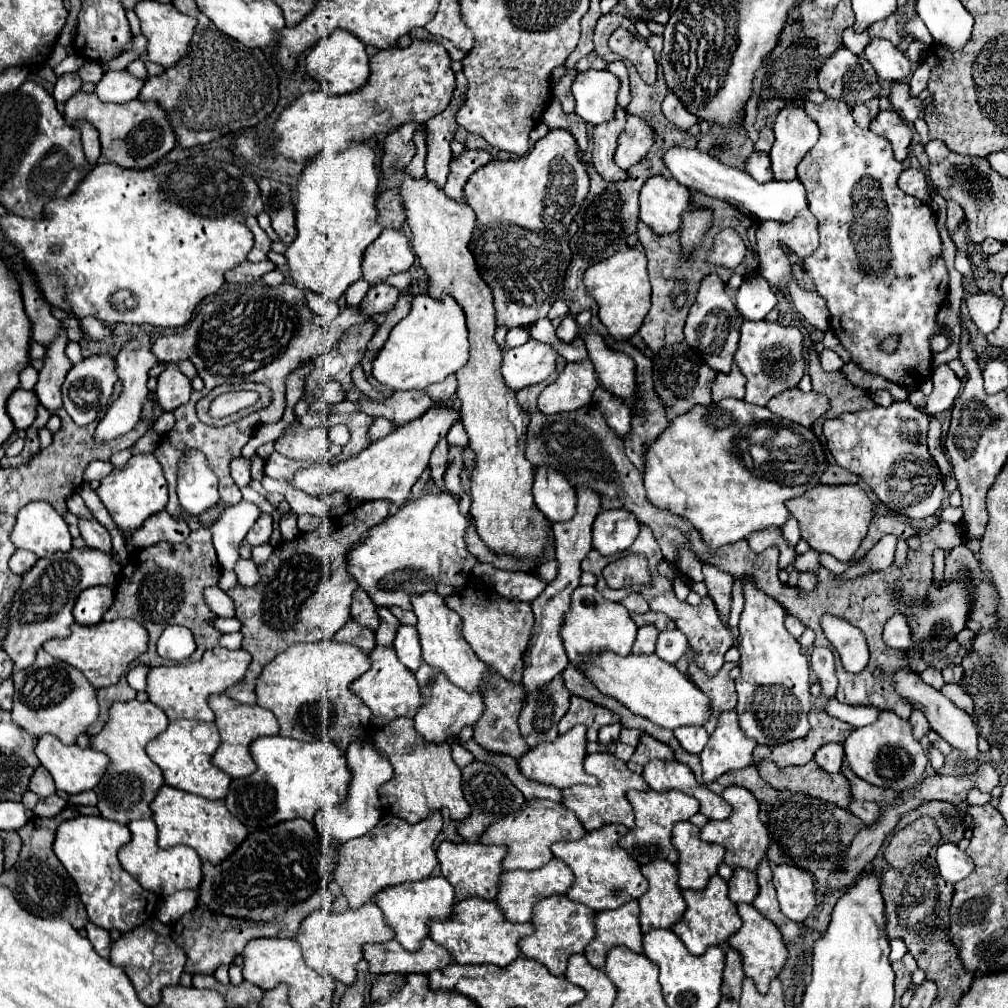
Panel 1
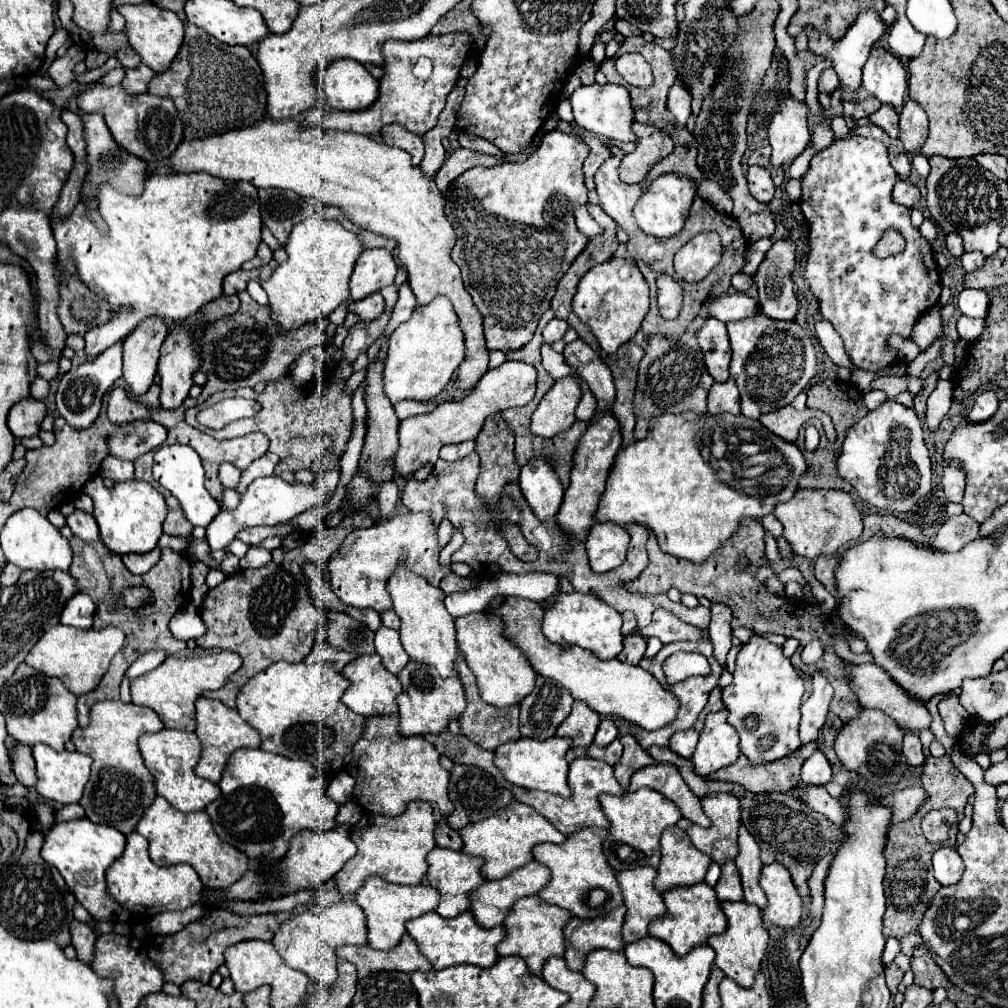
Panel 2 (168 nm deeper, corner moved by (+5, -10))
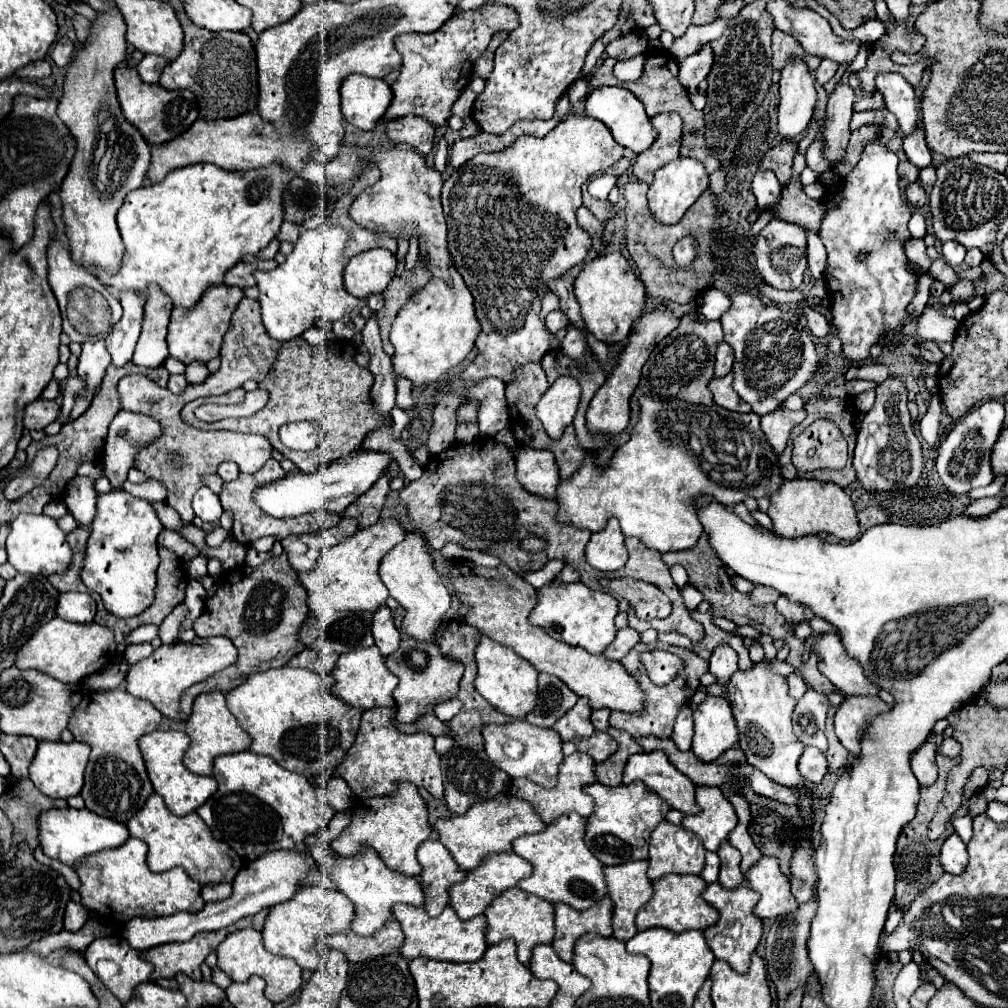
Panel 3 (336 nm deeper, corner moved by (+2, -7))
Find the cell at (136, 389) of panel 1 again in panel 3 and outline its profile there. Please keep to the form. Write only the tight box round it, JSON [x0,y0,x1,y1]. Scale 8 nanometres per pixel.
[132,288,172,368]

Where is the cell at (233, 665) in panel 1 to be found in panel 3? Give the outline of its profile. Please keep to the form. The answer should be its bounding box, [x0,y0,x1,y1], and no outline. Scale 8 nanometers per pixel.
[126,636,238,722]

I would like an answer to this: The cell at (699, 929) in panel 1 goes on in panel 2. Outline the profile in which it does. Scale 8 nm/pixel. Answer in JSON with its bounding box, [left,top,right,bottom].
[649,883,727,955]

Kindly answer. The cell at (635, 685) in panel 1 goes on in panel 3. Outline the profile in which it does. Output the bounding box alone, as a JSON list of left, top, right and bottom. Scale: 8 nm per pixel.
[448,560,644,714]

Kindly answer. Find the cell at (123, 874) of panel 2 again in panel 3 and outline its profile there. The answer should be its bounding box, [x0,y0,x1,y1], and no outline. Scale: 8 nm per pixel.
[76,838,204,924]

